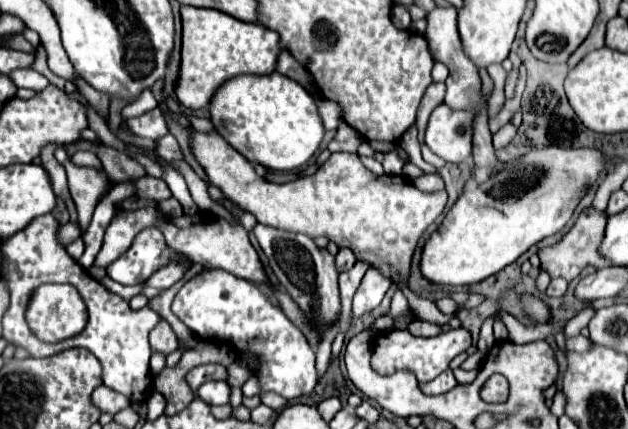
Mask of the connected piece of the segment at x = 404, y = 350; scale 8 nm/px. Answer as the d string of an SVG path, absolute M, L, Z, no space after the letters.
M451 329L447 333L441 333L437 337L415 337L409 331L387 331L375 339L371 367L381 375L391 375L397 369L411 369L417 375L419 383L429 383L435 377L439 377L443 371L449 369L449 363L459 353L467 351L471 347L471 335L467 329Z

